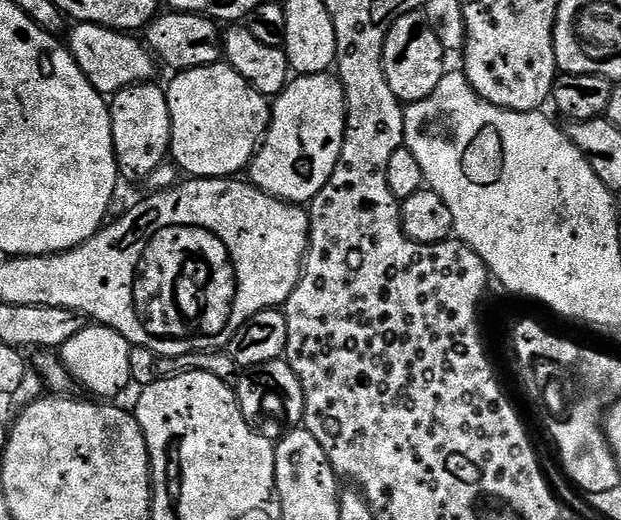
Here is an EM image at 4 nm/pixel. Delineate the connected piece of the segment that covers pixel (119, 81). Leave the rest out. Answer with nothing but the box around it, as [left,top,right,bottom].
[68,21,156,95]

